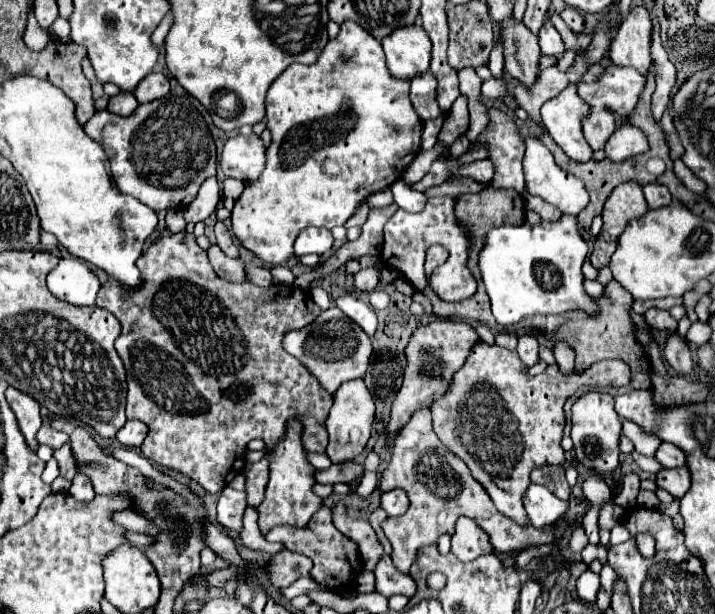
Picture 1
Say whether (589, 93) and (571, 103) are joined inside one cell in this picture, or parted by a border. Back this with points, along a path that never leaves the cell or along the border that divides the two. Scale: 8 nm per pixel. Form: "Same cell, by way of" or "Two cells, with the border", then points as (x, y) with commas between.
Two cells, with the border (576, 85), (579, 98), (590, 108), (590, 112), (581, 122), (585, 140), (594, 151)

